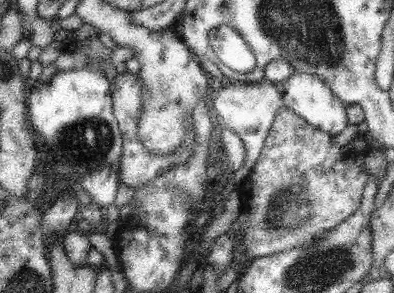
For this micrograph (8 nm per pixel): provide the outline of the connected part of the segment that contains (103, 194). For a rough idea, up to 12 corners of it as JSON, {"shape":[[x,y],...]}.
{"shape":[[107,165],[81,179],[85,193],[101,208],[115,201],[119,174]]}

